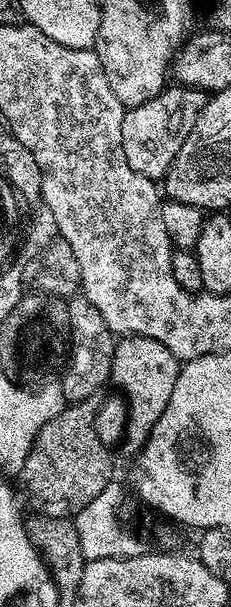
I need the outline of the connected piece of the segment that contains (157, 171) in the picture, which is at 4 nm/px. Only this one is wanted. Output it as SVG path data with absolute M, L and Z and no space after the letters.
M166 88L157 98L146 100L146 104L125 109L122 152L126 152L126 164L130 164L134 172L142 172L142 176L153 180L163 179L174 156L178 156L178 148L182 148L186 136L192 130L194 114L187 110L187 106L187 100L178 91Z

